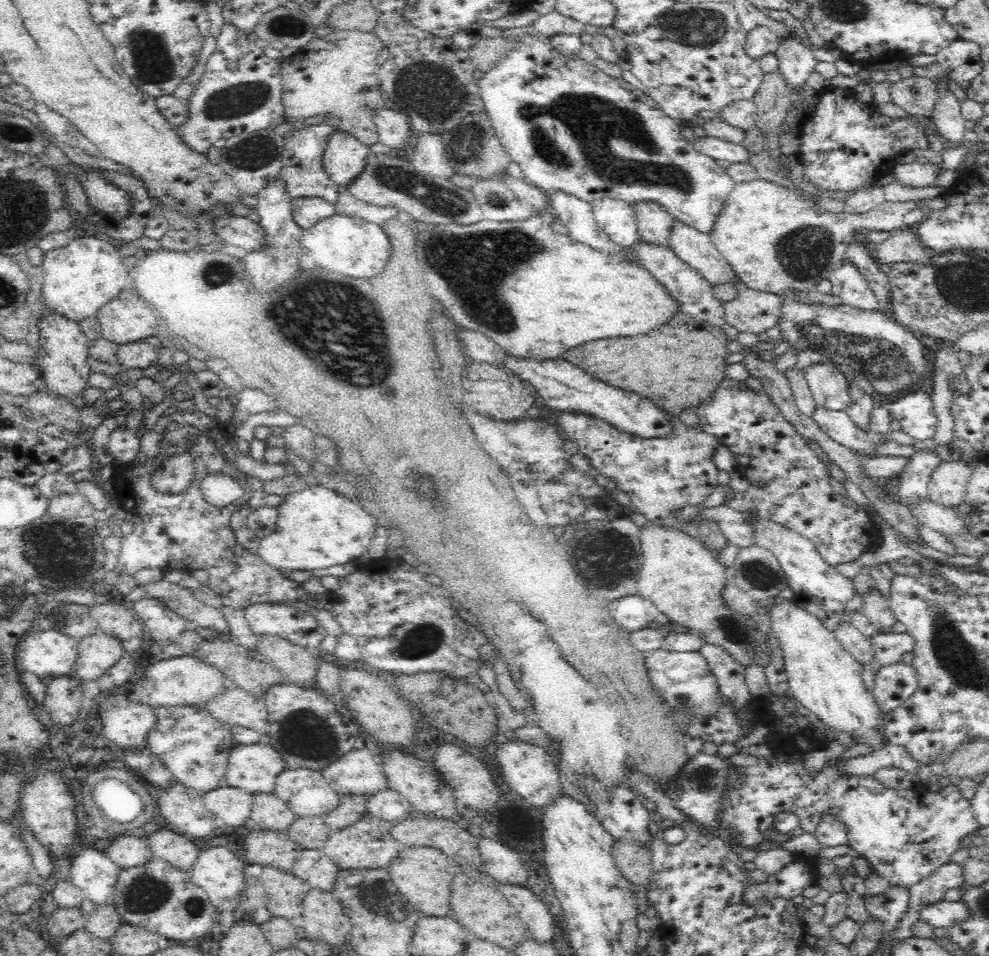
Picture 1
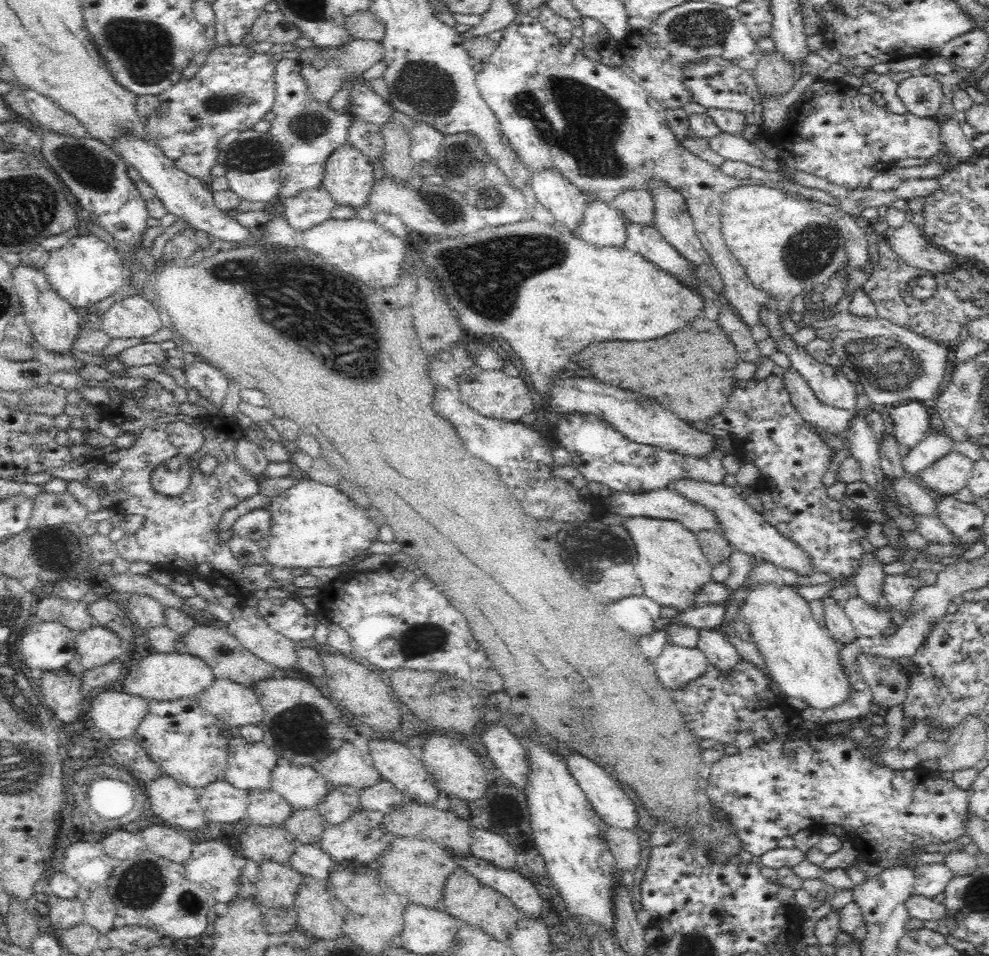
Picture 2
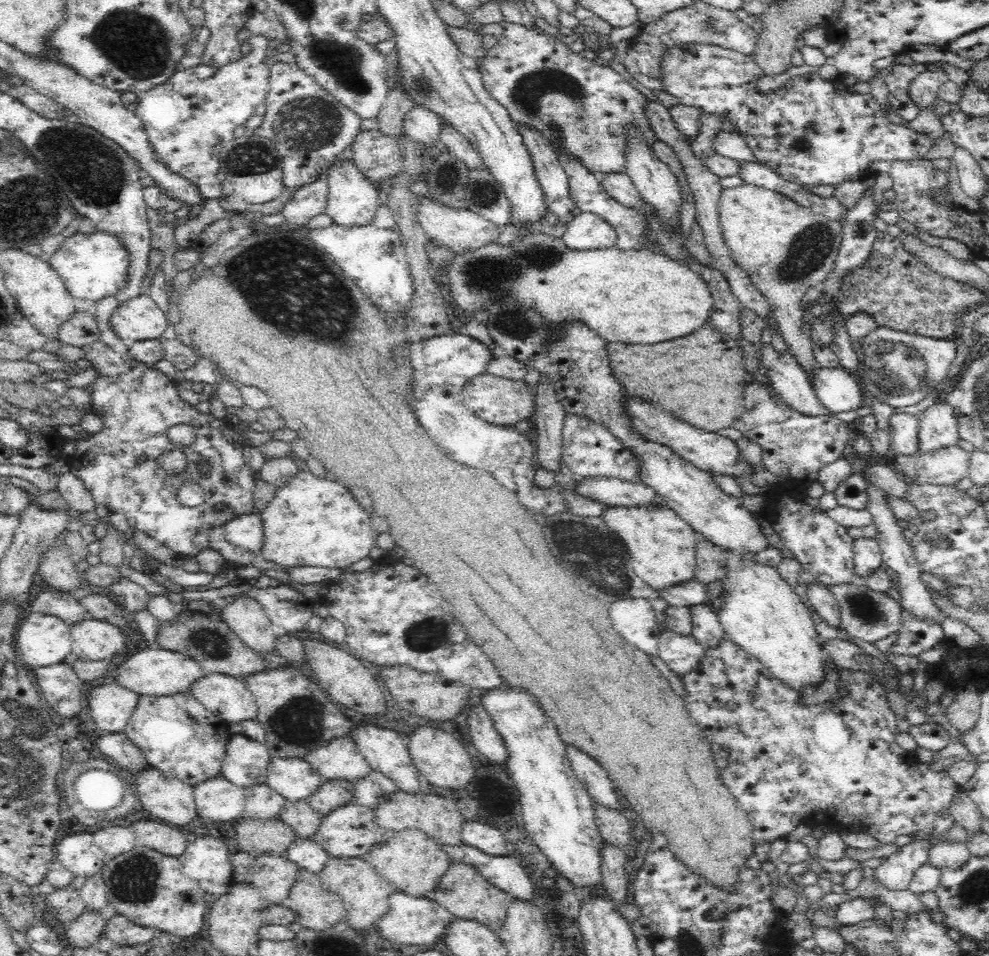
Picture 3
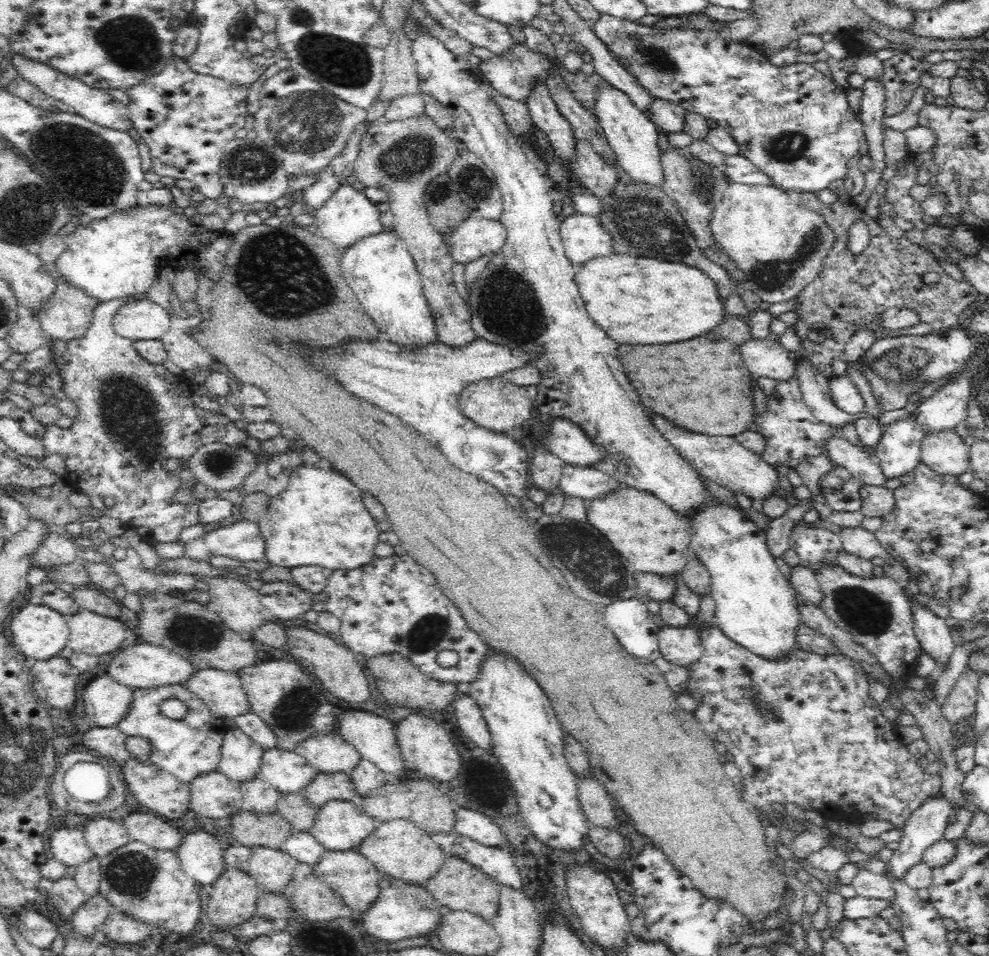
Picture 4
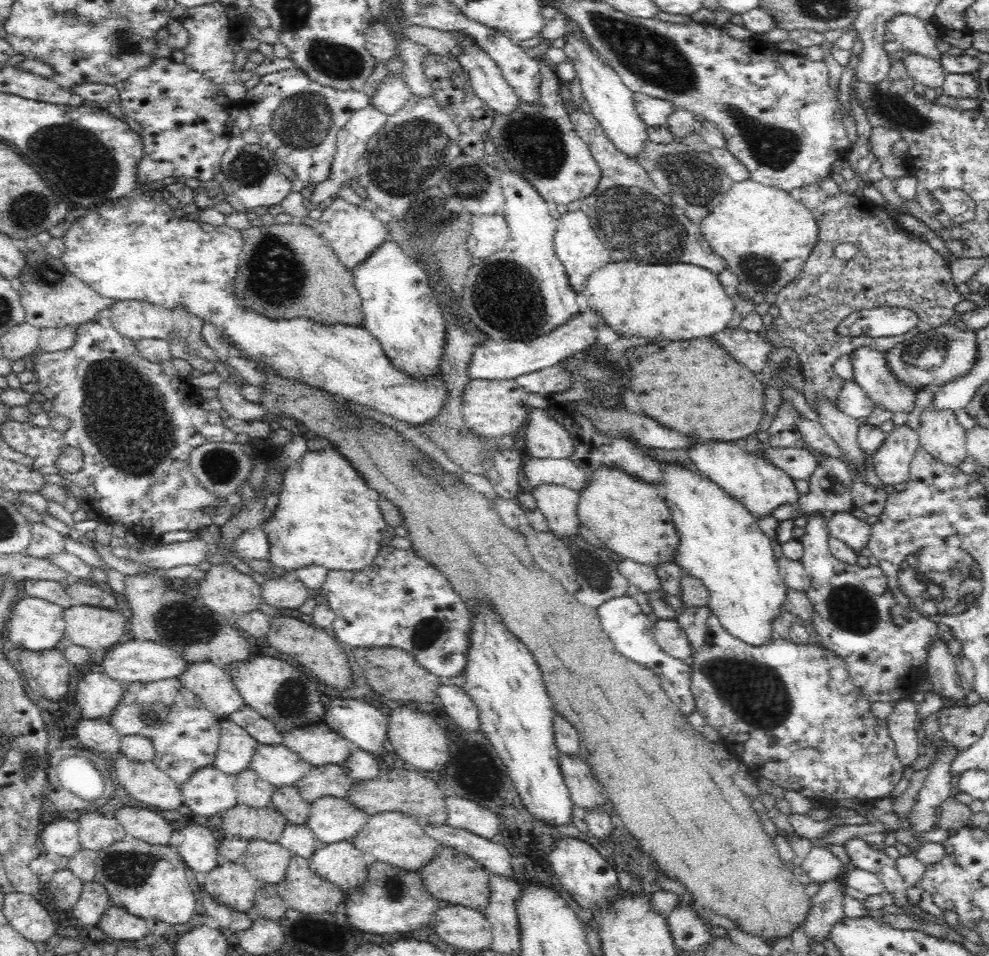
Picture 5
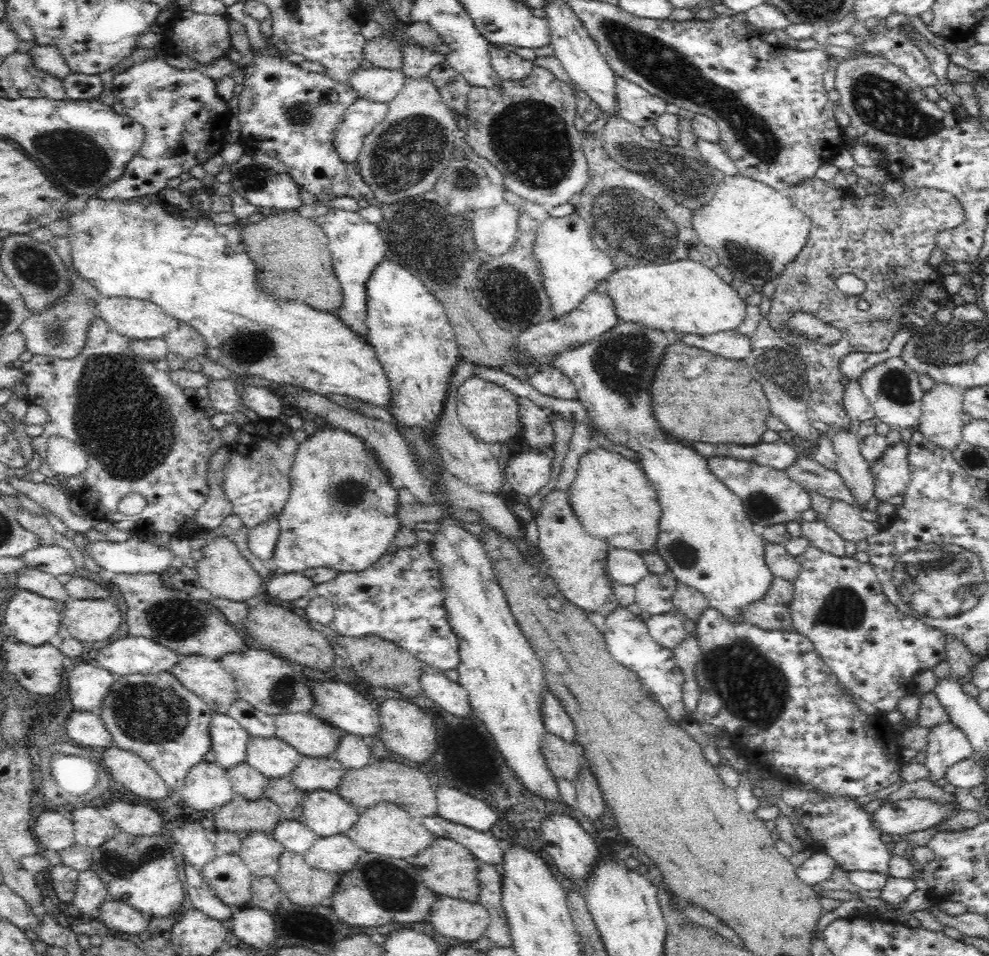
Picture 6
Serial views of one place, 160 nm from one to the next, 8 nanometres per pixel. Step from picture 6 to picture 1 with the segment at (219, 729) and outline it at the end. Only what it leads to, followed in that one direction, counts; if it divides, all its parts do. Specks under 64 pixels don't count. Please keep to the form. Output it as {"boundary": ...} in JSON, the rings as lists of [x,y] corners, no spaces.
{"boundary":[[[238,744],[229,754],[223,784],[248,793],[275,792],[276,777],[286,764],[270,744]]]}

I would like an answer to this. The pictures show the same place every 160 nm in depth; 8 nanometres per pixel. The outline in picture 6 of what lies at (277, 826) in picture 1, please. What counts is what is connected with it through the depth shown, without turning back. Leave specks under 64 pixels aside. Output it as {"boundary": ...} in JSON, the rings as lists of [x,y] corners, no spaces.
{"boundary":[[[240,762],[240,764],[227,769],[227,775],[231,780],[232,792],[235,796],[241,796],[248,800],[264,797],[268,779],[247,762]]]}

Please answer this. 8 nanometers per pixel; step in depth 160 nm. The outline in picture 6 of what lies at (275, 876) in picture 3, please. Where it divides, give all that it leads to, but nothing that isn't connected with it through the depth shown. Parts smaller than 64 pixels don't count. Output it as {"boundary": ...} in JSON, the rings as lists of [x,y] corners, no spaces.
{"boundary":[[[256,831],[245,834],[239,855],[254,877],[273,877],[280,868],[278,860],[284,851],[284,845],[272,836]]]}

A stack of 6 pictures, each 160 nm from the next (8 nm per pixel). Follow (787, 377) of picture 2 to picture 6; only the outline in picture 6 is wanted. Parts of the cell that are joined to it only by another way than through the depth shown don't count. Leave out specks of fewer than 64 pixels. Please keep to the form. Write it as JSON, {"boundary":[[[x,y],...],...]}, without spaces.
{"boundary":[[[737,330],[710,334],[710,336],[704,336],[704,338],[680,334],[678,340],[692,344],[696,348],[704,348],[712,354],[720,354],[720,356],[730,358],[730,360],[744,360],[752,352],[750,337],[738,333]]]}

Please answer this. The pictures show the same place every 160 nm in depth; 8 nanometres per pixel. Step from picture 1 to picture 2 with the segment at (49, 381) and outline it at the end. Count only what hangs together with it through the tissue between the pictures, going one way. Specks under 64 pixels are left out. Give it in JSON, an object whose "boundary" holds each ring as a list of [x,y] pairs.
{"boundary":[[[24,264],[12,268],[14,288],[21,300],[21,311],[26,315],[34,339],[48,352],[54,354],[68,354],[75,348],[74,342],[80,332],[80,316],[70,303],[56,294],[48,284],[45,273],[40,265]]]}

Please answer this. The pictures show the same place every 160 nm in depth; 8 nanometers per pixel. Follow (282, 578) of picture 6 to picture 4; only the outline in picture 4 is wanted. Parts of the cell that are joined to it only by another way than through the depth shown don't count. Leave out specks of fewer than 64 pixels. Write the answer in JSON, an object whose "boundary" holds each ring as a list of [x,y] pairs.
{"boundary":[[[271,581],[259,589],[260,602],[278,620],[300,618],[316,603],[314,593],[298,584],[286,581]]]}

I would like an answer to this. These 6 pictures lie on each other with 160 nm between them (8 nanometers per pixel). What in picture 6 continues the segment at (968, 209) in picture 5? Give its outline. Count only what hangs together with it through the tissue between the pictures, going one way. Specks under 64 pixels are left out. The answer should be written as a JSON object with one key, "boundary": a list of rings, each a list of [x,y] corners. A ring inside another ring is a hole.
{"boundary":[[[814,176],[792,186],[785,191],[792,199],[796,208],[810,218],[812,226],[806,246],[792,262],[788,262],[775,280],[776,288],[772,296],[771,309],[767,316],[770,326],[788,344],[795,346],[802,356],[808,379],[809,394],[808,416],[810,420],[818,420],[830,426],[829,432],[839,428],[849,429],[851,419],[843,405],[843,394],[850,382],[840,372],[840,361],[851,352],[865,352],[878,354],[884,352],[891,344],[891,340],[900,332],[902,326],[913,324],[915,328],[922,328],[930,321],[934,321],[934,314],[942,308],[950,294],[945,288],[938,286],[942,274],[938,268],[928,263],[937,237],[942,231],[953,229],[964,224],[964,207],[960,200],[938,189],[904,190],[898,196],[887,194],[868,194],[858,197],[851,188],[836,188],[833,182],[826,182]],[[842,274],[853,274],[865,282],[865,292],[857,296],[844,294],[836,286],[836,278]],[[794,312],[805,312],[815,316],[822,322],[829,323],[842,331],[842,340],[831,345],[824,345],[818,341],[810,341],[808,337],[790,329],[784,329],[784,322]]]}

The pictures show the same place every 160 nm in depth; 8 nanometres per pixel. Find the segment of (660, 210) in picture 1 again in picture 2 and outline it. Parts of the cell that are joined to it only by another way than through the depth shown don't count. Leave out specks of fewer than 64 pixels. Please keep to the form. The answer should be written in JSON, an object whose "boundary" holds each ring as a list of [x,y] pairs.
{"boundary":[[[624,190],[616,194],[609,205],[621,211],[629,222],[640,226],[655,226],[654,201],[646,190]]]}

